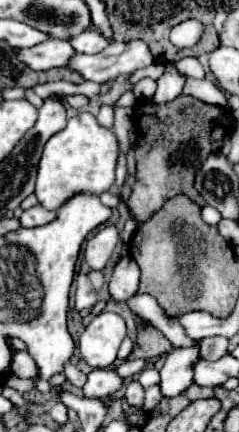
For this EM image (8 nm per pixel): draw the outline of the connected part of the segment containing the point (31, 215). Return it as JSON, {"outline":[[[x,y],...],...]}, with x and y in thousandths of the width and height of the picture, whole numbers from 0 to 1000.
{"outline":[[[155,472],[155,477],[121,481],[121,486],[105,486],[88,495],[79,514],[88,514],[88,528],[146,528],[146,523],[205,519],[213,509],[230,509],[230,500],[238,500],[238,491],[205,491],[172,472]]]}

